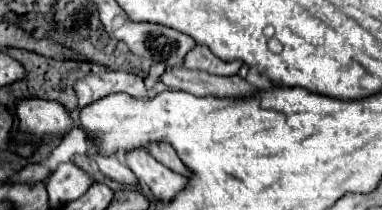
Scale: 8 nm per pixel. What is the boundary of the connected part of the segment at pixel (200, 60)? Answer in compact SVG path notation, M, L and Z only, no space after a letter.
M196 44L192 48L192 52L188 52L188 56L184 58L184 68L192 68L192 70L204 70L208 74L218 74L218 76L234 76L240 70L242 62L232 60L232 62L224 62L220 58L216 58L210 48Z

